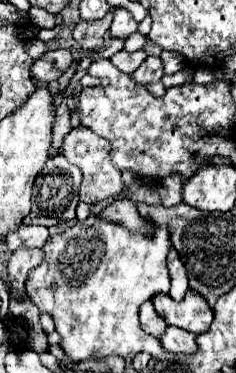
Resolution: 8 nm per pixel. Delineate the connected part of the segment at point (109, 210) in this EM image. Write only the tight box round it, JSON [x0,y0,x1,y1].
[102,199,144,231]

